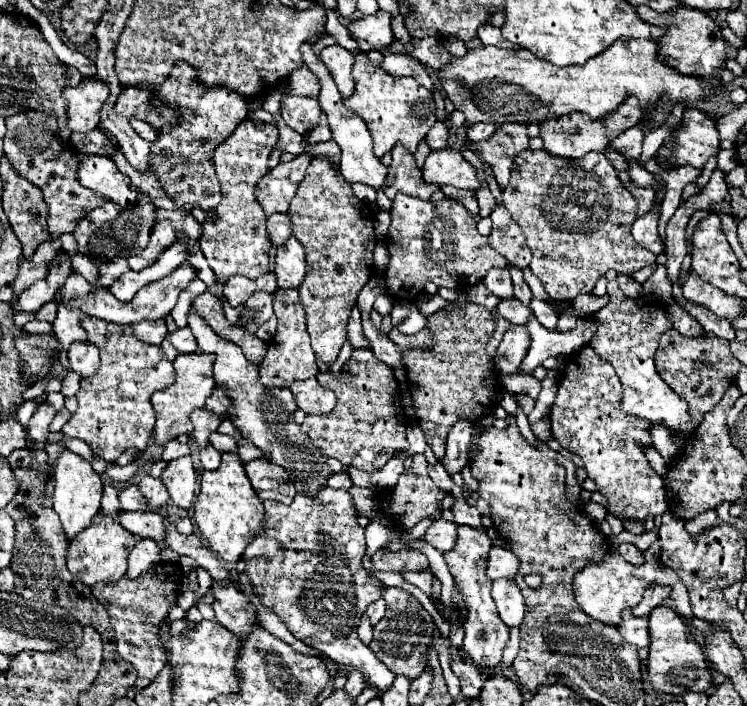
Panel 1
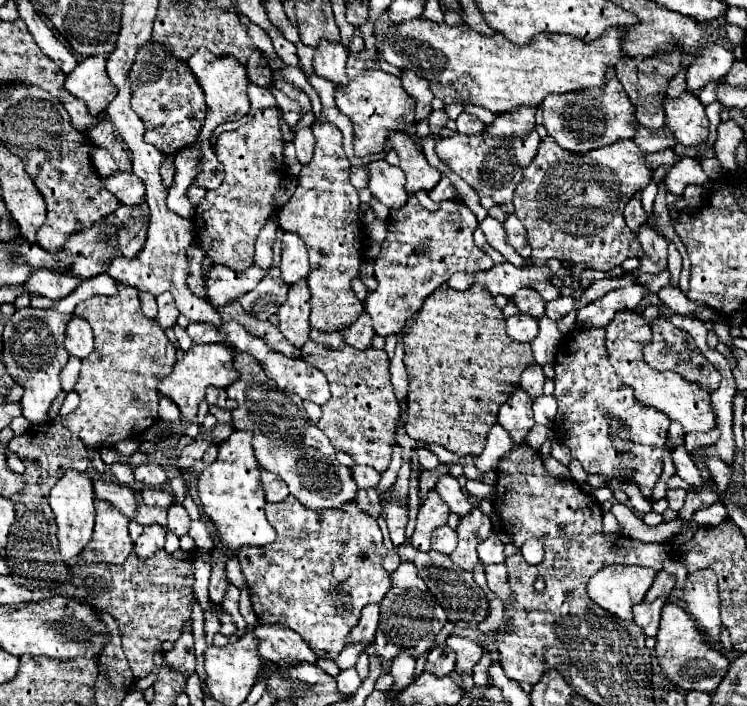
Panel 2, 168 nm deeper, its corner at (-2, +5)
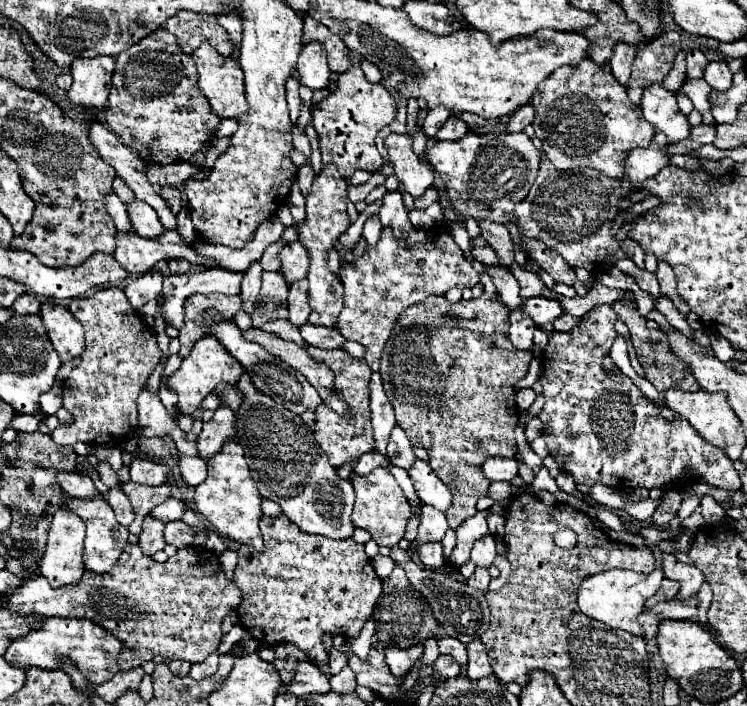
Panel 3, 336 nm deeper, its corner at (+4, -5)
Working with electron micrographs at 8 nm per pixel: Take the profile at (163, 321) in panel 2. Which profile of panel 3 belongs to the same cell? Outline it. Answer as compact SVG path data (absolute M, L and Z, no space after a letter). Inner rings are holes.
M188 270L186 274L172 274L166 276L163 282L164 320L182 328L184 322L184 300L194 292L220 292L220 294L240 294L240 282L244 272L230 272L230 270Z

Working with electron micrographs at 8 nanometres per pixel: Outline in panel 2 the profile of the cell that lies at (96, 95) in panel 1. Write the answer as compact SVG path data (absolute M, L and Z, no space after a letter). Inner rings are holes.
M90 56L66 76L64 84L70 94L86 102L92 116L100 116L116 96L116 86L110 82L104 64L106 56Z

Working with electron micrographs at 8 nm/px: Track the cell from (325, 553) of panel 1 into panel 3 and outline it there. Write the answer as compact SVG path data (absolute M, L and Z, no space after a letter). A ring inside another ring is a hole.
M284 514L278 518L264 516L260 520L260 530L266 546L262 552L256 552L252 546L240 546L238 550L234 582L244 596L242 604L238 606L240 624L260 646L290 642L304 650L310 658L314 658L316 664L326 664L328 654L322 646L322 634L338 634L338 630L342 628L348 632L346 636L358 636L364 622L372 614L378 596L382 594L382 580L376 576L372 562L364 554L364 544L356 544L352 538L332 540L326 536L304 534Z

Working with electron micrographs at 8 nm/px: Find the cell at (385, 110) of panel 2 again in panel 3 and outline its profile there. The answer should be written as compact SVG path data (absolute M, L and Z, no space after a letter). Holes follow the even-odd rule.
M350 66L338 76L334 92L320 102L320 110L312 106L312 126L318 134L322 166L336 164L342 178L352 178L356 170L376 172L382 168L384 160L374 146L376 134L396 118L396 106L390 92L382 84L372 84L366 80L360 66Z

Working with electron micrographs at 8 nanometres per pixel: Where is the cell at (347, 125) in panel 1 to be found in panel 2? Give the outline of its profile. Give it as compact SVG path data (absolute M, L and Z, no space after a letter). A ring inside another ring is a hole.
M372 160L364 164L364 168L368 170L368 190L384 206L400 208L408 200L408 192L404 190L406 178L400 168L394 168L384 160Z

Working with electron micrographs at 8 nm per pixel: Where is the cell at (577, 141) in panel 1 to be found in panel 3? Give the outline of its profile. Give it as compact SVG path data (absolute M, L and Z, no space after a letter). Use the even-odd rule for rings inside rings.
M584 58L580 66L570 70L562 66L556 74L550 74L546 82L542 82L542 90L534 94L532 106L536 108L536 118L532 122L536 136L542 140L542 150L550 158L550 162L558 170L574 170L574 168L592 168L608 178L622 178L622 170L626 166L626 154L634 148L644 148L652 142L656 130L642 118L642 110L634 106L626 94L626 88L610 74L610 64L596 66L590 58Z

